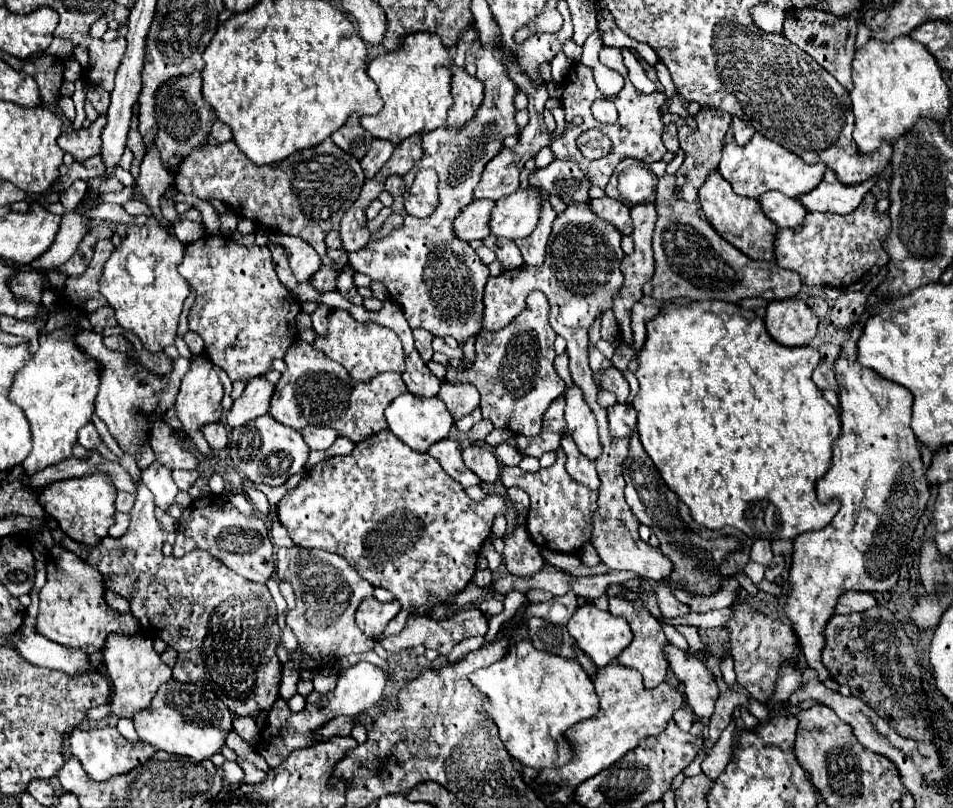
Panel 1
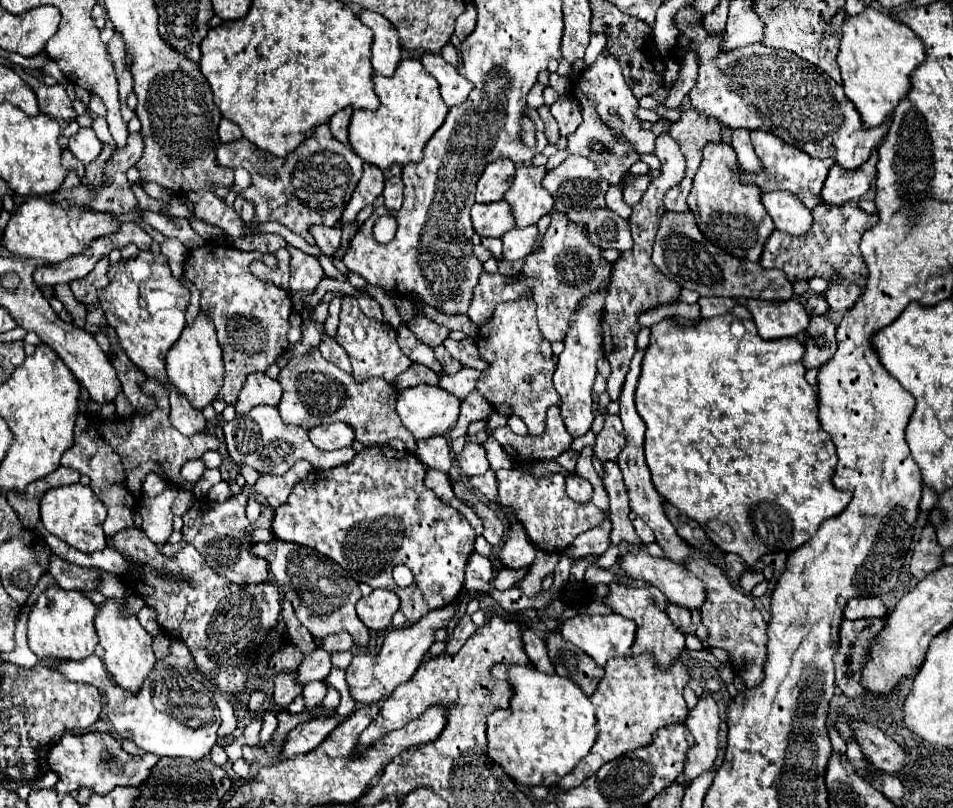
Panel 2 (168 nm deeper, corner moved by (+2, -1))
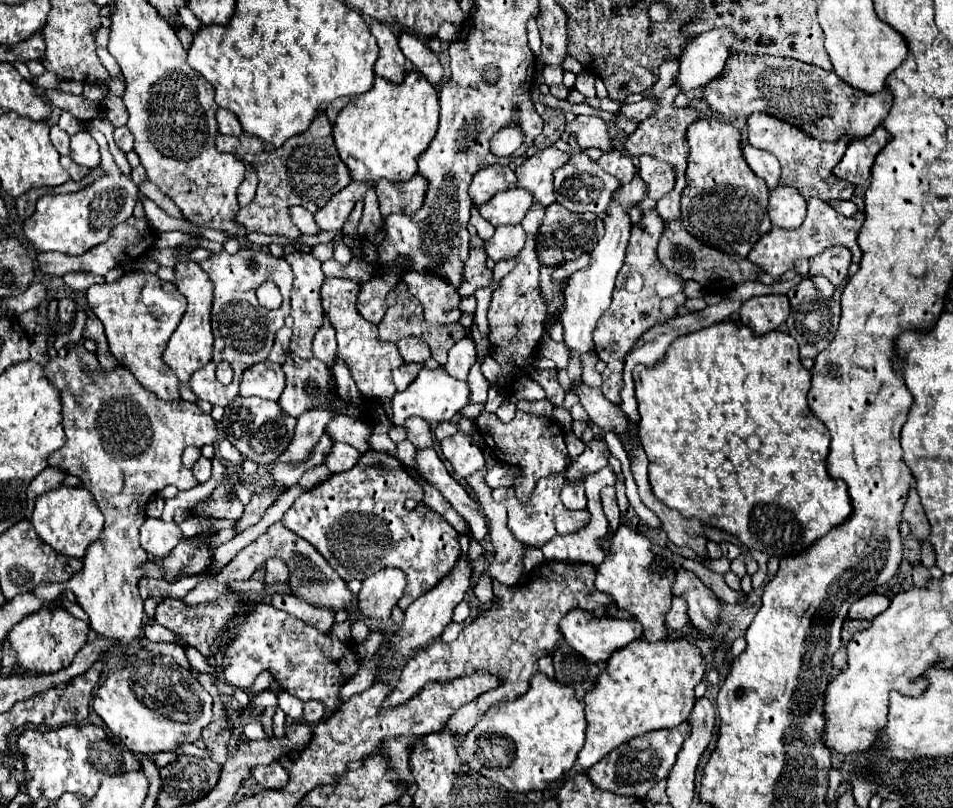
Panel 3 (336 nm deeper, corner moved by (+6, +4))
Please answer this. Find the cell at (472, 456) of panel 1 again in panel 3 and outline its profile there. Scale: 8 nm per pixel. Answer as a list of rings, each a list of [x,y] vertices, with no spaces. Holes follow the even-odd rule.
[[[461,431],[441,441],[441,453],[459,477],[467,477],[485,467],[481,449],[471,441],[469,435]]]

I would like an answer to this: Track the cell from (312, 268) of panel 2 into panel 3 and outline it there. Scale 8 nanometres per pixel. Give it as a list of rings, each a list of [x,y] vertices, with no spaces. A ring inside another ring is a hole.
[[[295,251],[287,257],[287,263],[293,269],[295,281],[293,281],[293,291],[291,291],[291,317],[293,317],[293,335],[291,335],[291,353],[295,353],[301,359],[311,359],[311,341],[313,335],[319,331],[321,321],[323,321],[324,311],[319,297],[319,289],[323,285],[323,271],[321,271],[321,261],[311,257],[309,253]]]

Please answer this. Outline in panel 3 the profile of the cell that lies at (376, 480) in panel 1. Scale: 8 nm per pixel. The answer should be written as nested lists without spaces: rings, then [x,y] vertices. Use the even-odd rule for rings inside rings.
[[[367,451],[361,459],[385,459],[385,465],[359,463],[345,473],[331,475],[291,505],[283,517],[283,525],[307,539],[343,581],[363,581],[385,567],[403,569],[407,587],[397,605],[407,609],[457,563],[461,553],[457,531],[423,503],[421,485],[405,471],[399,459],[379,451]],[[407,499],[417,501],[417,507],[411,511],[405,509]]]

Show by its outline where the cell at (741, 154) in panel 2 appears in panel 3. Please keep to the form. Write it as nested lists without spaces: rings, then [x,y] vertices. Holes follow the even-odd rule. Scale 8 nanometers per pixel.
[[[743,145],[743,155],[749,163],[749,167],[765,179],[767,187],[769,189],[775,189],[779,185],[779,175],[781,175],[781,167],[777,163],[777,157],[767,153],[767,151],[761,151],[761,149],[755,149],[755,147],[749,147],[749,145]]]

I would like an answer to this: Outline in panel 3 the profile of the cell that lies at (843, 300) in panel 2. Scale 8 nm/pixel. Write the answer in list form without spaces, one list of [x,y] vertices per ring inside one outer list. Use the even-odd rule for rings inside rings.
[[[831,247],[825,249],[821,255],[811,259],[809,275],[825,275],[835,287],[843,285],[847,279],[847,269],[851,265],[851,251],[845,247]]]

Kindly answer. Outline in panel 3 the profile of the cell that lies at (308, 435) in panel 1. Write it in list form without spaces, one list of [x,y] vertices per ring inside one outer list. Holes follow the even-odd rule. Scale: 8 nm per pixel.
[[[335,415],[329,421],[327,431],[329,431],[333,441],[343,441],[343,443],[355,447],[361,453],[371,449],[369,437],[373,433],[373,425],[369,421],[365,421],[365,419],[355,419],[355,417],[347,417],[347,415]]]

